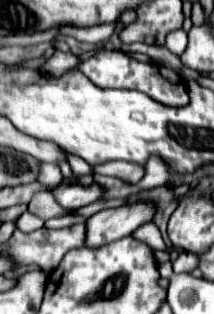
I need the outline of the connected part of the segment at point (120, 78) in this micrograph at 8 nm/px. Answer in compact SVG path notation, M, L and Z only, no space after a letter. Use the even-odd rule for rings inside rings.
M100 49L94 57L80 63L76 69L82 71L94 85L98 85L102 89L136 89L136 91L142 91L148 97L152 97L154 101L168 105L168 107L188 105L188 91L186 91L186 85L178 73L174 73L172 69L168 69L164 65L140 63L140 61L124 55L122 51Z

